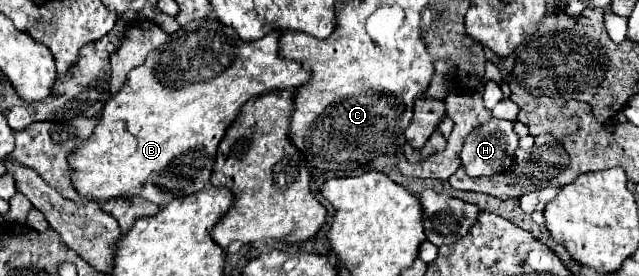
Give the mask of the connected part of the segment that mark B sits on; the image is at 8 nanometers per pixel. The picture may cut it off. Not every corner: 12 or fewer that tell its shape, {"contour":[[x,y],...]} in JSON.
{"contour":[[181,26],[69,156],[77,194],[209,186],[251,98],[309,80],[279,36]]}

